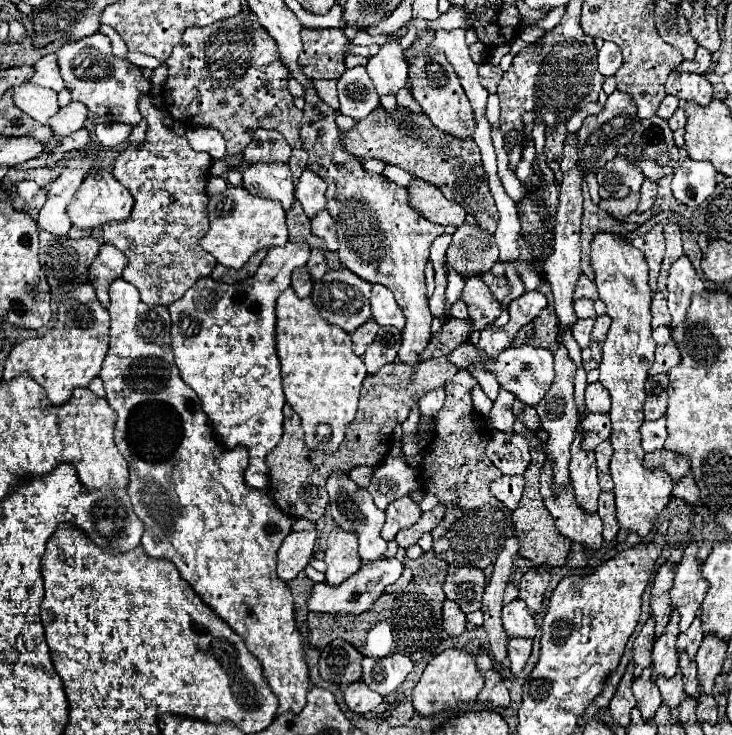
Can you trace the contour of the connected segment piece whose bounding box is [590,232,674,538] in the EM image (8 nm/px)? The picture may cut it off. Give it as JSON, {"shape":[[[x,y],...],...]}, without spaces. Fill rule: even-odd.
{"shape":[[[600,232],[592,240],[590,262],[594,268],[594,282],[598,286],[600,300],[606,304],[606,314],[612,318],[608,338],[604,342],[604,358],[598,366],[600,382],[612,396],[612,408],[608,412],[612,420],[612,448],[614,456],[610,460],[610,476],[614,480],[616,494],[616,518],[620,528],[636,532],[640,538],[652,530],[656,516],[668,504],[674,482],[664,470],[646,470],[642,466],[644,450],[640,446],[640,424],[644,422],[644,382],[648,378],[648,368],[654,364],[654,348],[650,332],[650,300],[652,290],[648,288],[648,264],[644,254],[622,238]]]}

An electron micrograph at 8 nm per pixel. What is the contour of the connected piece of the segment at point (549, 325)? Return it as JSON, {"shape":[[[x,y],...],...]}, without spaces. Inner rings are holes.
{"shape":[[[544,308],[538,318],[534,318],[528,326],[522,326],[512,340],[512,346],[542,346],[542,348],[552,348],[558,342],[558,332],[556,332],[556,316]]]}

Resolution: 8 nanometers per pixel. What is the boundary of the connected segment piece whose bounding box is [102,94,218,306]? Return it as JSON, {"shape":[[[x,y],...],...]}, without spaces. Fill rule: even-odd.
{"shape":[[[148,94],[138,98],[140,114],[148,120],[148,132],[142,146],[128,146],[120,152],[114,164],[114,178],[126,186],[134,198],[134,208],[128,220],[110,222],[102,226],[104,242],[122,250],[128,258],[128,266],[122,278],[136,286],[142,302],[170,306],[184,296],[196,280],[210,276],[218,264],[210,252],[200,248],[204,232],[208,232],[208,196],[206,182],[210,176],[212,158],[204,152],[188,148],[184,136],[176,136],[164,126],[164,108],[156,108]]]}

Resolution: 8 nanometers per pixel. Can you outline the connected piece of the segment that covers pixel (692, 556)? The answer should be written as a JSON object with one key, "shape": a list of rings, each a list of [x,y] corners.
{"shape":[[[694,542],[686,546],[684,556],[676,566],[674,586],[670,590],[670,606],[672,610],[680,612],[680,624],[678,624],[680,632],[688,630],[688,624],[692,624],[708,590],[708,584],[700,574],[696,552],[698,552],[698,546]]]}

